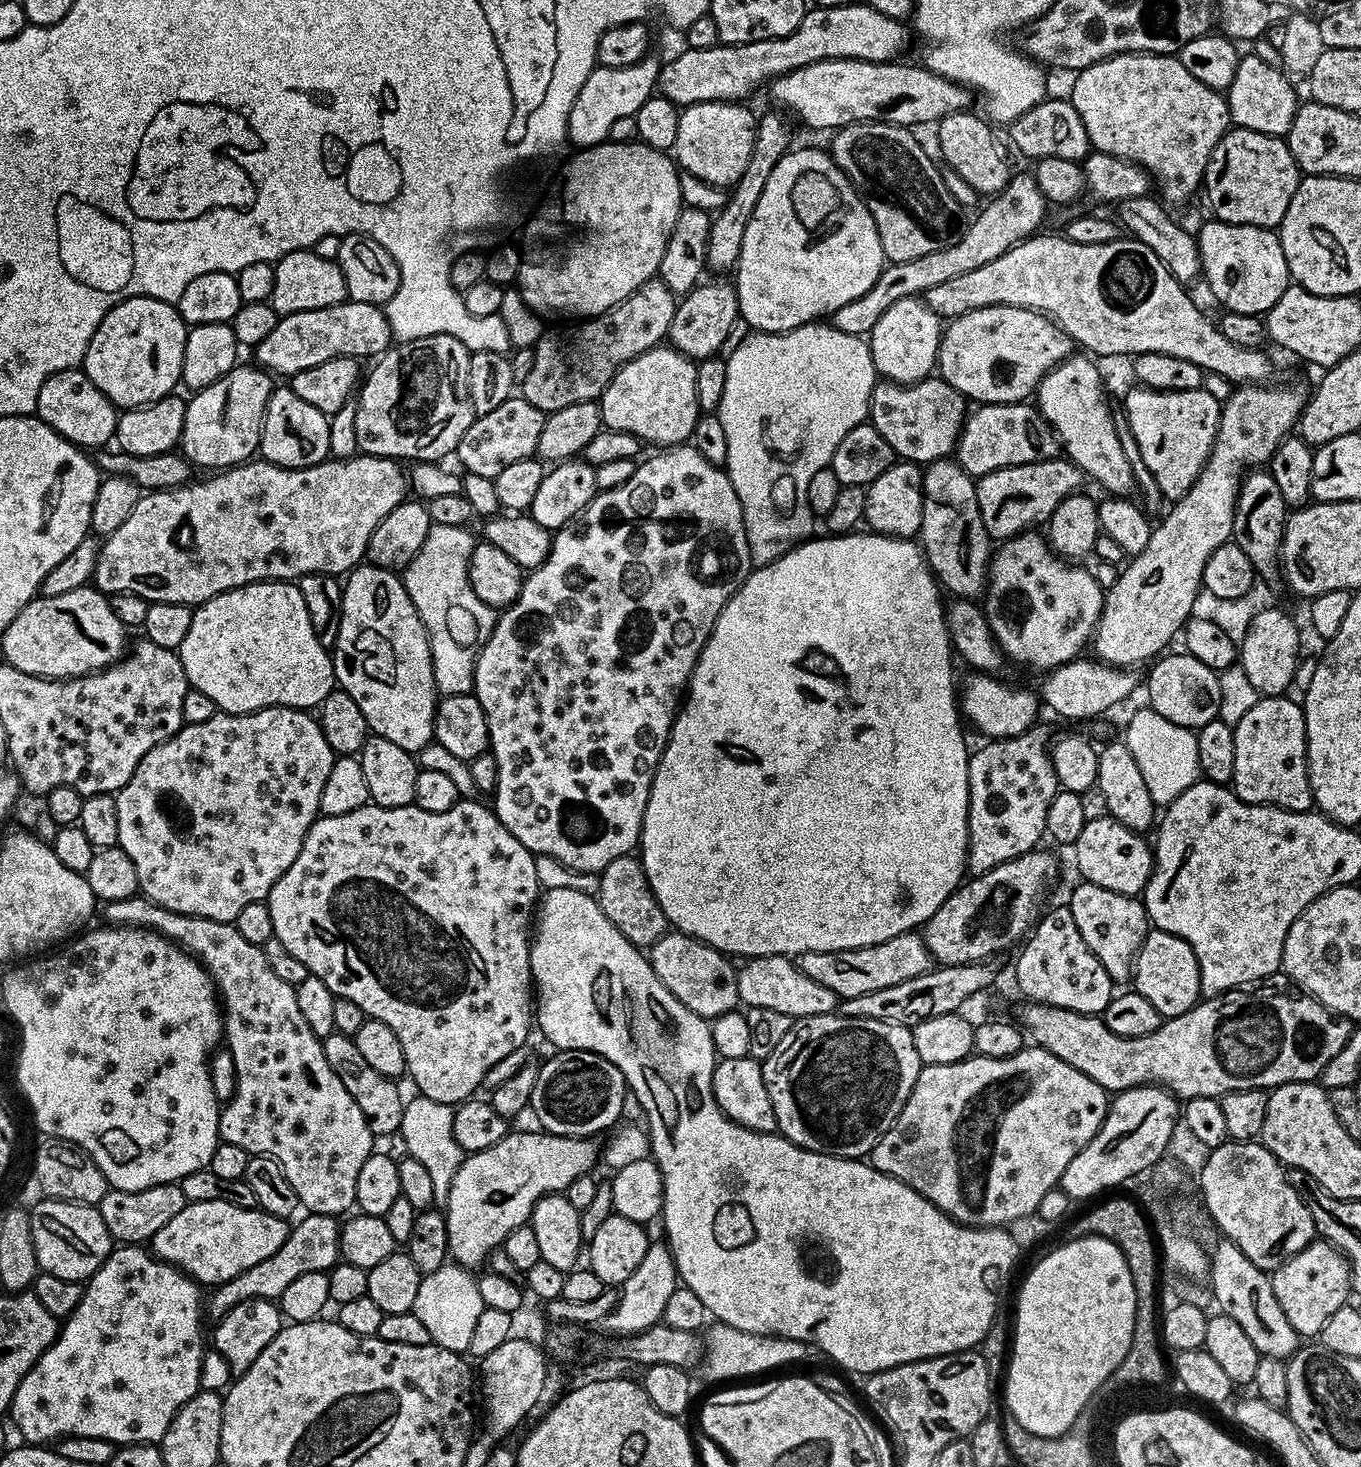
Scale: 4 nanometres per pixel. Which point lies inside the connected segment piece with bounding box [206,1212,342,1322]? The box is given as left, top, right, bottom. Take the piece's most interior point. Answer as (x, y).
(313, 1244)

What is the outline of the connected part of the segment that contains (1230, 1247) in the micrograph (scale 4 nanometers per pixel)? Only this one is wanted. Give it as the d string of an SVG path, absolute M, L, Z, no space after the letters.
M1217 1239L1216 1249L1210 1252L1210 1277L1212 1276L1212 1296L1223 1315L1234 1318L1243 1332L1250 1337L1250 1342L1260 1351L1261 1356L1273 1356L1287 1361L1295 1356L1302 1346L1302 1337L1286 1322L1286 1310L1278 1302L1272 1289L1269 1273L1254 1266L1238 1246L1230 1241Z

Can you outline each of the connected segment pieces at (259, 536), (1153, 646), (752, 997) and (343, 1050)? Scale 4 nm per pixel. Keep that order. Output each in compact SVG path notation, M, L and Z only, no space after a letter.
M354 455L345 460L329 458L309 468L283 468L277 464L269 464L263 458L253 459L251 462L243 462L235 467L229 467L219 474L212 474L209 480L197 479L182 488L167 488L161 492L149 492L141 495L138 506L134 506L134 514L114 530L101 543L94 584L99 591L105 594L129 592L138 594L143 600L149 602L178 602L179 604L191 604L199 606L204 601L214 598L223 592L229 592L232 588L244 588L248 584L257 582L296 582L300 577L311 572L331 572L333 574L347 574L357 567L365 559L370 542L370 534L394 510L394 506L403 504L410 492L410 480L399 468L395 459L387 456Z
M1245 382L1231 389L1233 392L1229 394L1228 401L1225 399L1221 403L1216 441L1212 443L1212 452L1208 455L1203 470L1184 497L1175 501L1169 507L1172 509L1168 508L1163 513L1164 521L1153 527L1150 542L1146 542L1144 549L1123 565L1114 586L1106 589L1104 609L1094 633L1095 655L1105 664L1137 666L1136 664L1142 663L1150 656L1157 657L1167 649L1164 647L1175 636L1177 639L1178 633L1188 623L1192 615L1191 606L1194 598L1204 583L1204 567L1210 554L1214 554L1218 546L1231 541L1234 506L1236 496L1240 493L1242 477L1257 466L1267 465L1280 441L1297 427L1300 411L1304 409L1306 392L1298 385L1276 384L1273 388L1264 387L1268 386Z
M754 956L739 965L738 994L740 1004L748 1008L765 1008L779 1010L793 1018L801 1016L831 1016L837 1011L838 997L834 990L822 986L822 982L814 982L814 978L806 978L802 970L786 956Z
M335 1031L323 1037L322 1054L326 1054L326 1062L330 1062L330 1070L334 1070L334 1074L338 1074L338 1078L342 1081L342 1086L346 1086L350 1098L354 1098L354 1102L358 1102L358 1110L362 1110L373 1137L392 1135L395 1137L400 1130L406 1103L405 1097L400 1097L400 1088L396 1085L399 1083L393 1077L378 1074L378 1070L371 1068L363 1060L361 1052L358 1051L355 1039L341 1032Z

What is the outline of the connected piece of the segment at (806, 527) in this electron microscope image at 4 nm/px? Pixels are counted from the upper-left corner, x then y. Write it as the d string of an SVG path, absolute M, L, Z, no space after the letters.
M813 322L798 326L792 332L757 332L753 331L732 353L726 356L726 390L722 390L722 402L718 415L722 422L722 430L726 430L726 454L728 462L726 471L730 482L738 485L738 502L742 506L742 518L746 526L746 542L750 546L753 565L769 564L795 548L797 543L809 535L812 528L812 504L808 501L808 483L827 469L832 463L832 452L838 450L838 442L854 430L854 426L865 423L869 419L868 407L872 391L878 383L877 370L874 358L870 354L870 344L863 335L843 333L842 330L833 328L828 322Z

